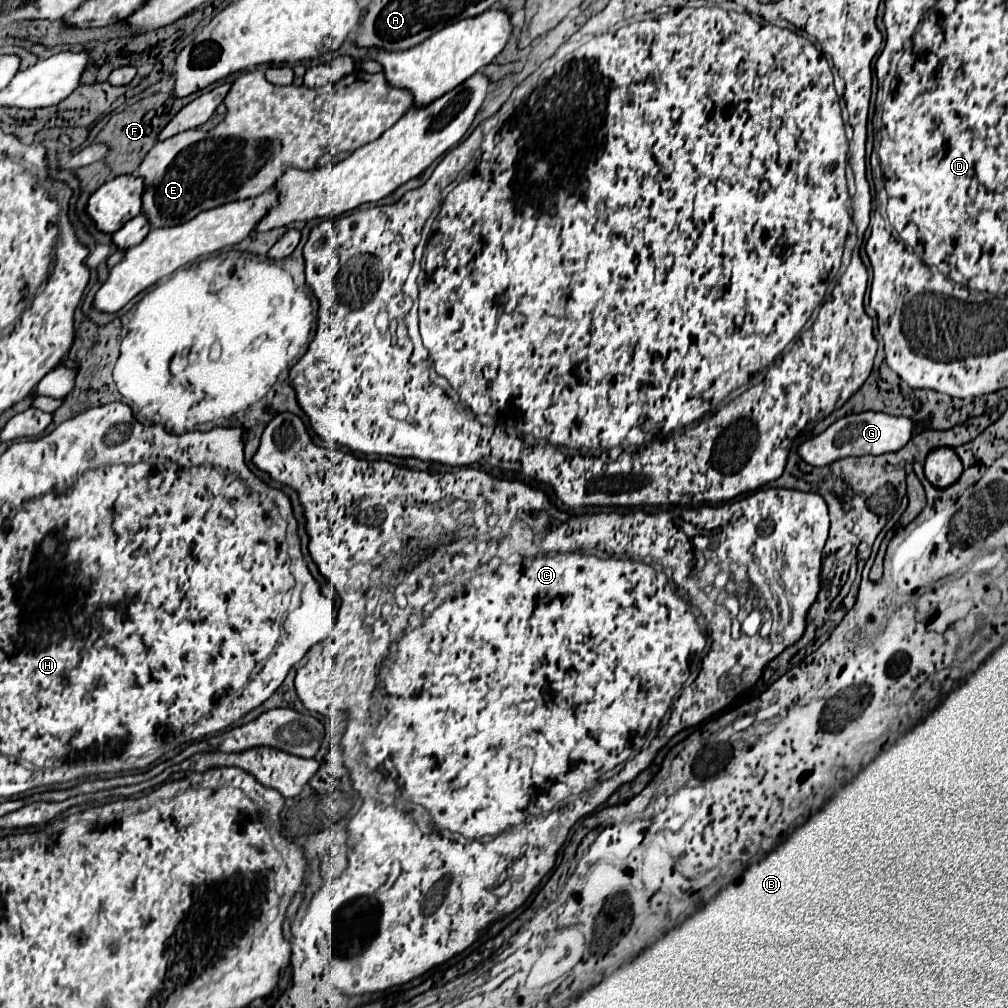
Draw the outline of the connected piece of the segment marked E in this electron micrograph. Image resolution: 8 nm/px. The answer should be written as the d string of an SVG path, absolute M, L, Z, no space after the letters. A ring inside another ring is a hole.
M259 69L243 71L225 97L227 115L215 129L189 129L185 133L177 133L165 141L159 141L145 155L145 161L137 171L137 175L145 179L143 213L149 217L151 227L157 229L179 225L193 219L201 211L229 201L257 197L273 187L281 179L281 173L285 173L289 167L313 169L317 159L325 153L351 153L357 147L375 141L411 107L411 99L413 95L407 89L393 87L385 79L383 71L355 71L333 85L317 89L307 85L273 85Z

